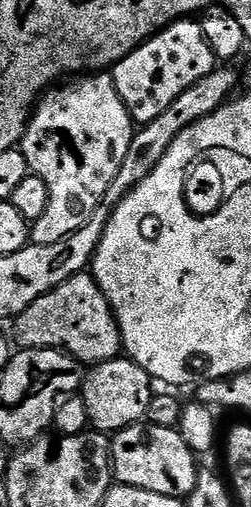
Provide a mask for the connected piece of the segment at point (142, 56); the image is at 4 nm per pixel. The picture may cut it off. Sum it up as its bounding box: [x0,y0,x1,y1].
[111,18,218,126]

